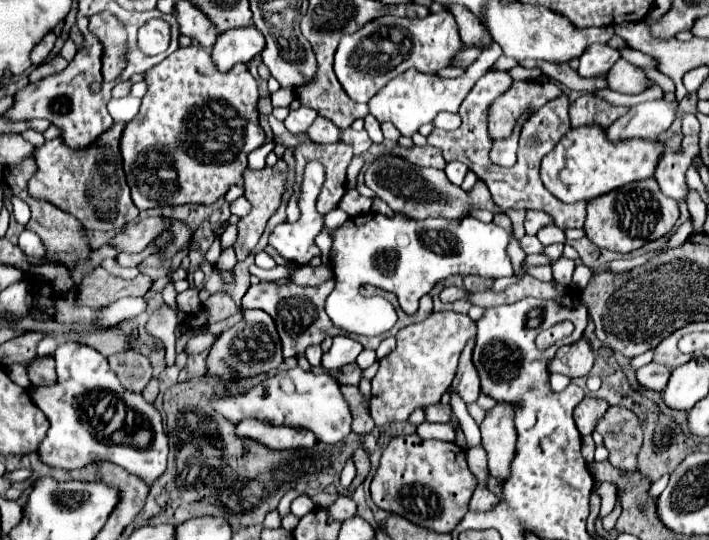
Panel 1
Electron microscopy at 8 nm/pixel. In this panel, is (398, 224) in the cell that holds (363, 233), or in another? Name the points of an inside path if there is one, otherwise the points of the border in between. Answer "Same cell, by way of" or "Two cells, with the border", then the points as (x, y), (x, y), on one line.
Same cell, by way of (362, 242)

